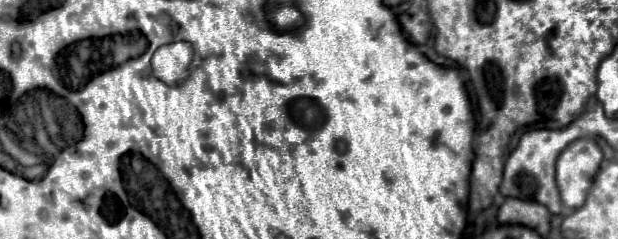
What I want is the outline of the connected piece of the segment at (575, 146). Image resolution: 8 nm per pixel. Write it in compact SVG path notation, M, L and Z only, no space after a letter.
M576 139L560 153L556 163L556 183L566 207L576 209L586 201L590 181L598 173L600 163L602 149L594 139Z

